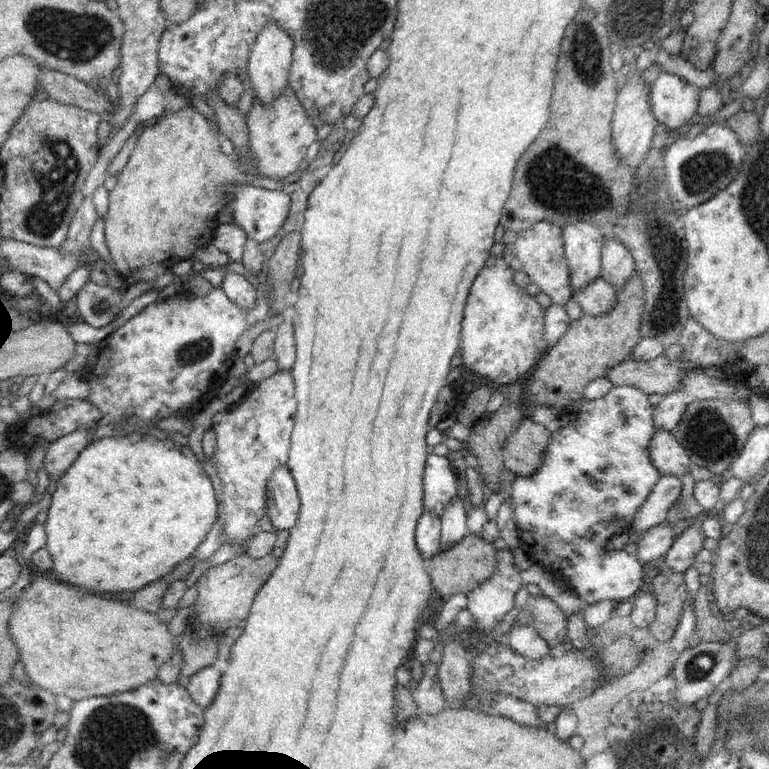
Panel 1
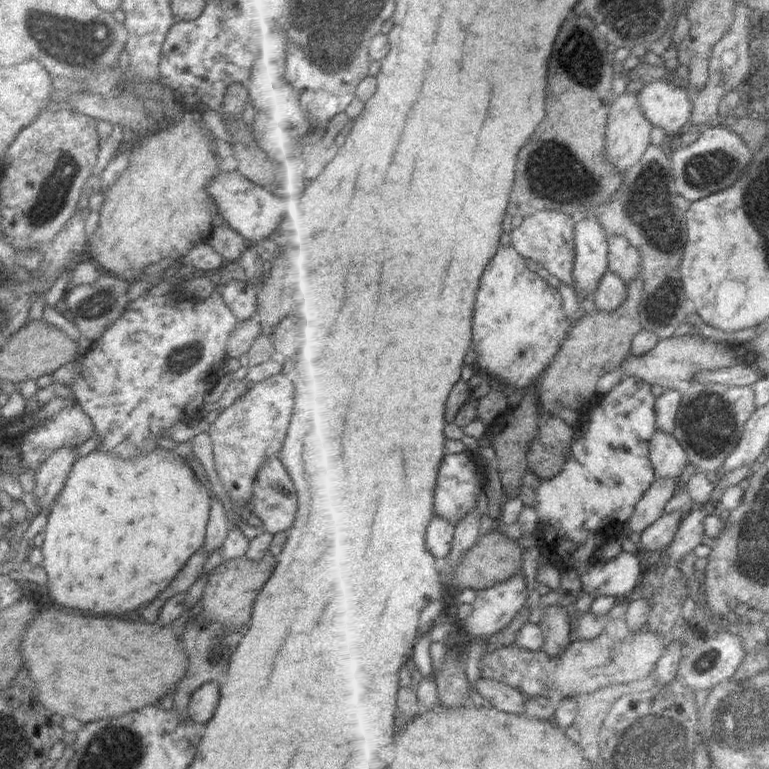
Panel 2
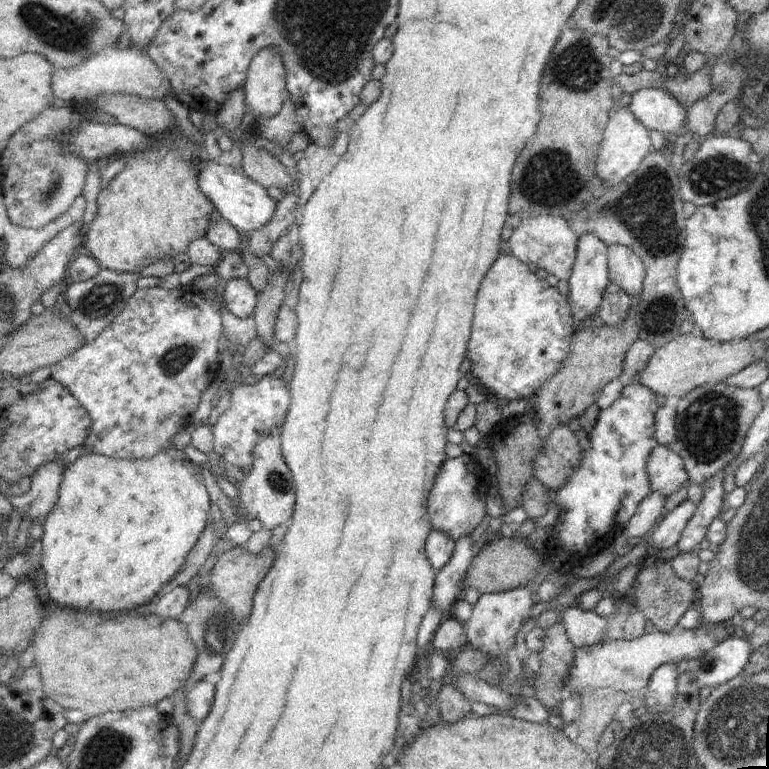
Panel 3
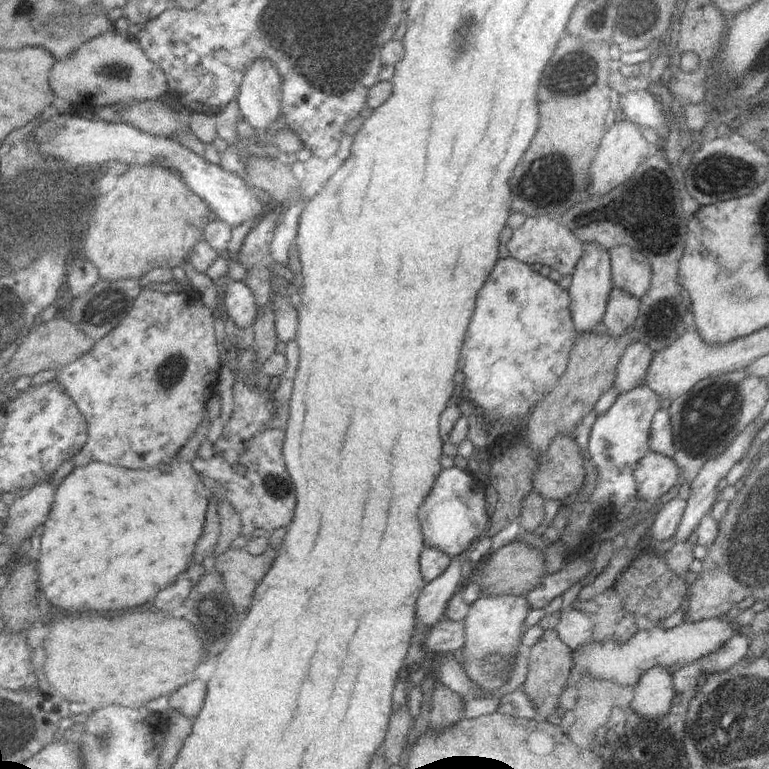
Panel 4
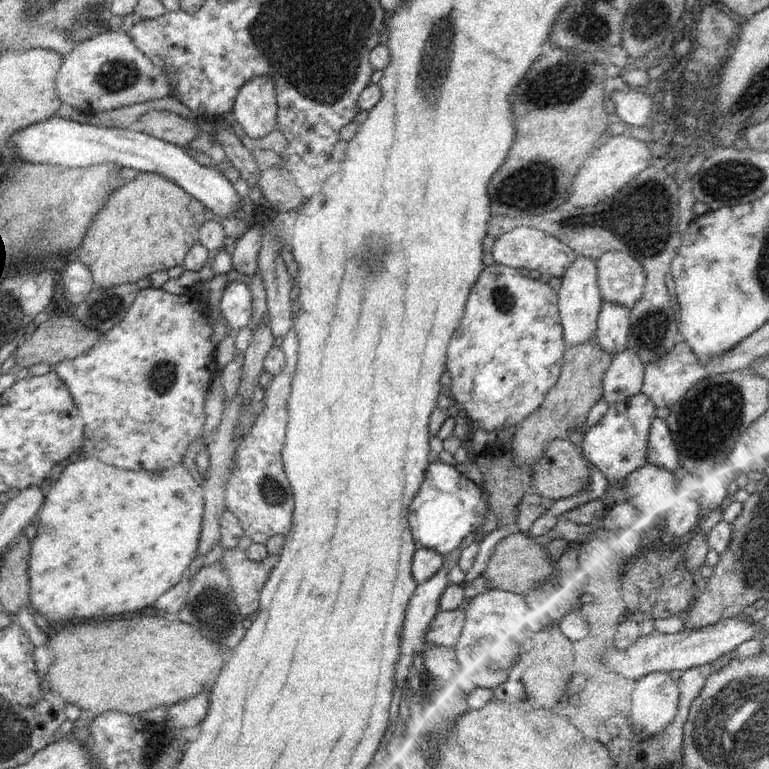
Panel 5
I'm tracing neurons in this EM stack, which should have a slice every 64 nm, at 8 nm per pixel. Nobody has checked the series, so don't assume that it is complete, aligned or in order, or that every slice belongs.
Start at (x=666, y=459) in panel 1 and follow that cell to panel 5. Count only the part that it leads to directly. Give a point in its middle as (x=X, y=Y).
(x=648, y=489)

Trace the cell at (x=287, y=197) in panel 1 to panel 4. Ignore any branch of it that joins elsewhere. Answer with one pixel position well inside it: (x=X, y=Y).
(x=83, y=143)

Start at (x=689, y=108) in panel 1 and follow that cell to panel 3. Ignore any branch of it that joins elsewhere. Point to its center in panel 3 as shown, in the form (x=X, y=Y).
(x=653, y=108)

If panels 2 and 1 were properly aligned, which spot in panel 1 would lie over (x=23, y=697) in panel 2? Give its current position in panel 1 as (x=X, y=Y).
(x=21, y=674)

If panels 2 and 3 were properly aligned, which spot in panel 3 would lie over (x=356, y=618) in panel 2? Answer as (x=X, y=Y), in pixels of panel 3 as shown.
(x=360, y=623)

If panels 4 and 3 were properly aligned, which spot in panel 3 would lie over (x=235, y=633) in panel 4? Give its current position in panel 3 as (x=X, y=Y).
(x=239, y=637)

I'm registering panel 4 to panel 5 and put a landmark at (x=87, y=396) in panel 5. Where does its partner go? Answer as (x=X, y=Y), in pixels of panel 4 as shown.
(x=93, y=400)

